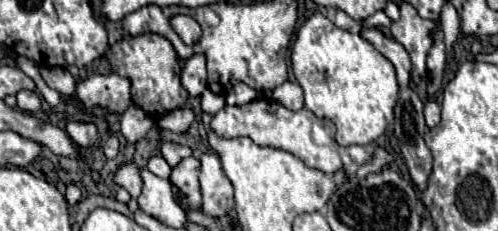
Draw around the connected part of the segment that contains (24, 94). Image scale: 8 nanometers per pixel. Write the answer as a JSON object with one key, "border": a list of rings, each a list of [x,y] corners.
{"border":[[[21,90],[21,92],[17,92],[17,106],[19,106],[23,112],[37,112],[37,110],[41,108],[41,98],[39,98],[39,94],[35,94],[35,92]]]}

